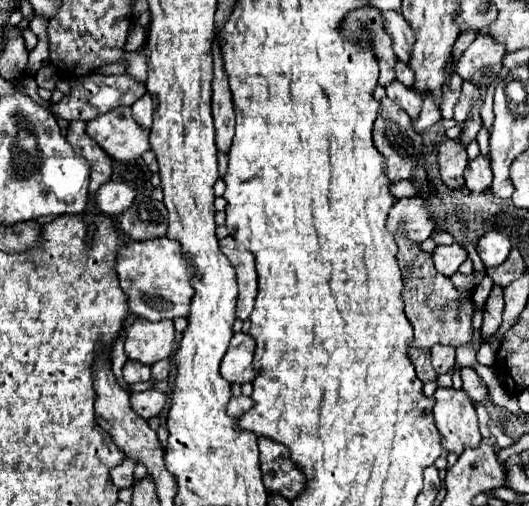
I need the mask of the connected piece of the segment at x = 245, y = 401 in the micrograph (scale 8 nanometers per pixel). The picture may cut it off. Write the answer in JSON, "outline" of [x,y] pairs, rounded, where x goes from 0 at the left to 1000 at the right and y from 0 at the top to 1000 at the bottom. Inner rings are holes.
{"outline":[[[440,783],[433,802],[429,802],[429,818],[440,822],[440,826],[452,826],[459,822],[471,806],[478,802],[478,787],[474,783]]]}

